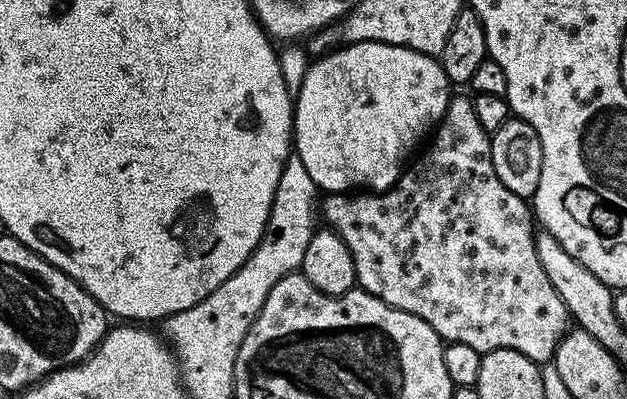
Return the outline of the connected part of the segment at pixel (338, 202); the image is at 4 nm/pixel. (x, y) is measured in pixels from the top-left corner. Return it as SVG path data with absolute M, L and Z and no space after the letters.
M454 94L450 98L449 108L445 110L445 116L432 136L433 144L417 160L414 158L402 170L395 186L387 191L376 193L326 194L320 200L319 215L324 226L335 232L343 241L343 245L347 245L347 249L355 261L355 273L360 290L379 297L395 309L403 309L407 313L427 321L427 325L431 325L431 329L435 329L435 333L440 335L446 344L471 345L471 349L482 353L495 349L515 349L519 353L523 353L523 357L527 357L532 363L545 365L552 360L565 332L570 330L569 310L567 305L563 305L563 297L559 297L559 293L555 293L551 281L547 281L547 273L543 271L543 265L539 265L537 249L531 235L529 239L530 204L515 193L511 193L511 189L507 189L507 185L503 185L503 181L499 181L499 177L495 177L495 165L491 161L490 138L490 132L485 131L483 125L479 125L479 120L475 117L472 98L468 94L466 96Z

